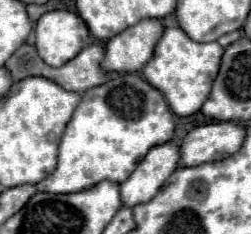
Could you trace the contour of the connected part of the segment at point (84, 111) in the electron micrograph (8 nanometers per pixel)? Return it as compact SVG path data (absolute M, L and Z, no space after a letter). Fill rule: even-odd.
M132 73L112 77L114 79L82 95L60 141L60 163L36 185L38 191L74 193L90 189L106 179L124 183L136 163L146 157L146 151L174 139L174 119L162 93Z

